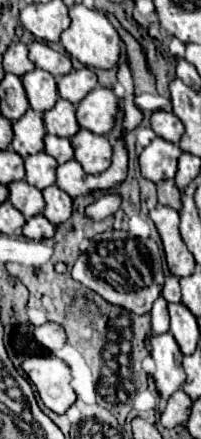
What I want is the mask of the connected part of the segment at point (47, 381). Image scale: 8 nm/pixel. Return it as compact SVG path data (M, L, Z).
M57 355L28 356L23 361L23 371L41 397L41 401L55 413L65 413L75 401L75 391L71 389L71 373L65 361Z

